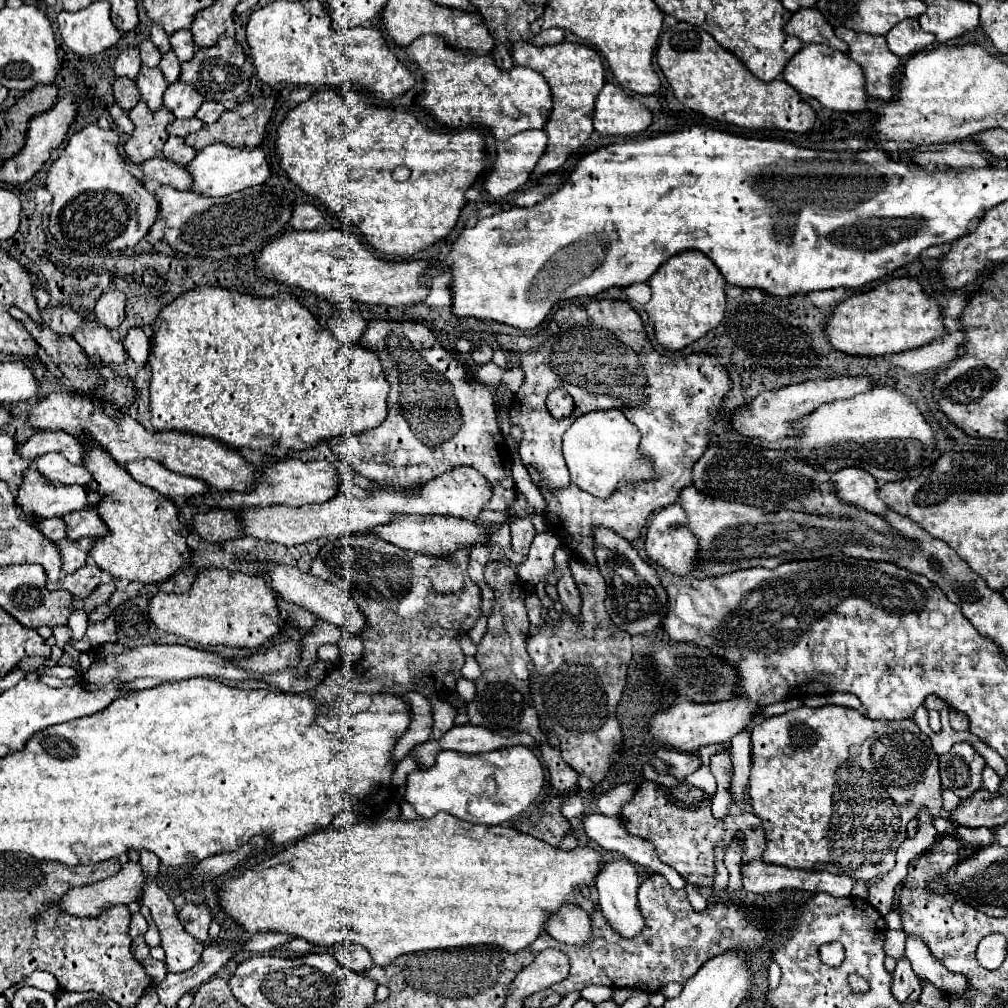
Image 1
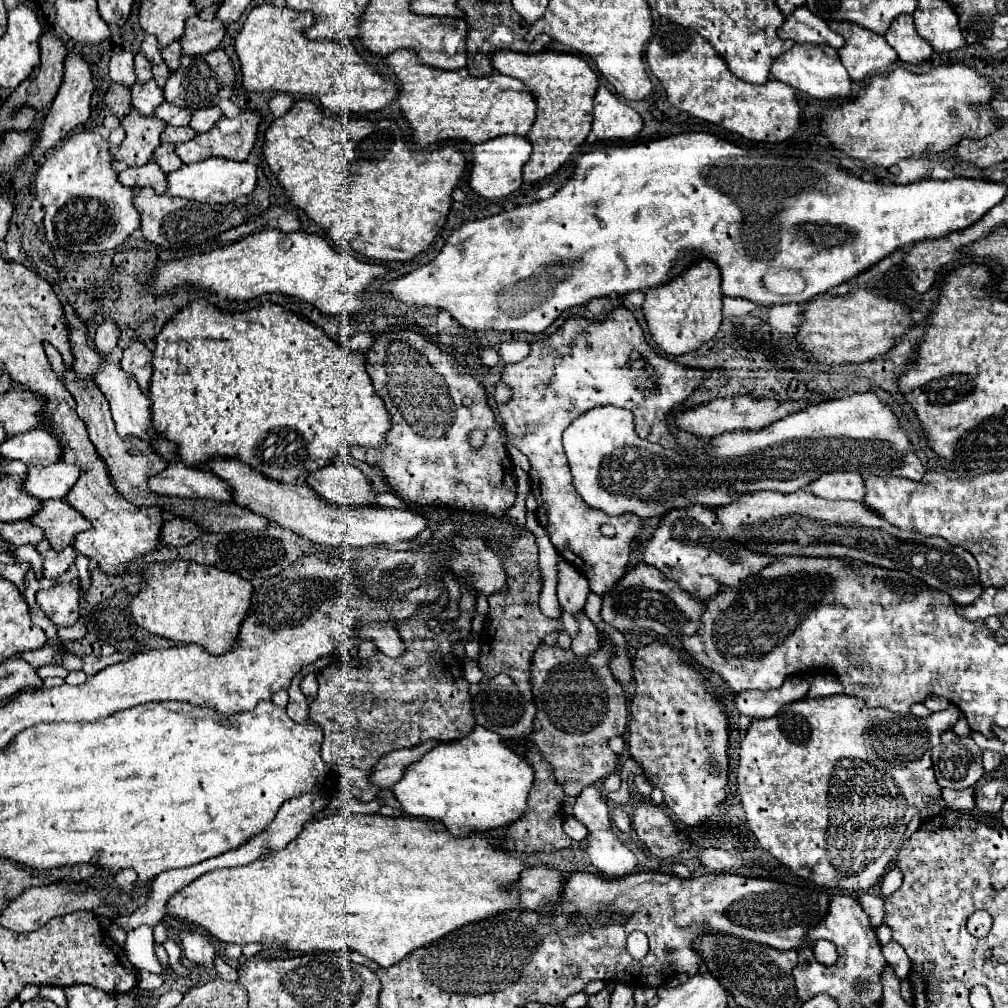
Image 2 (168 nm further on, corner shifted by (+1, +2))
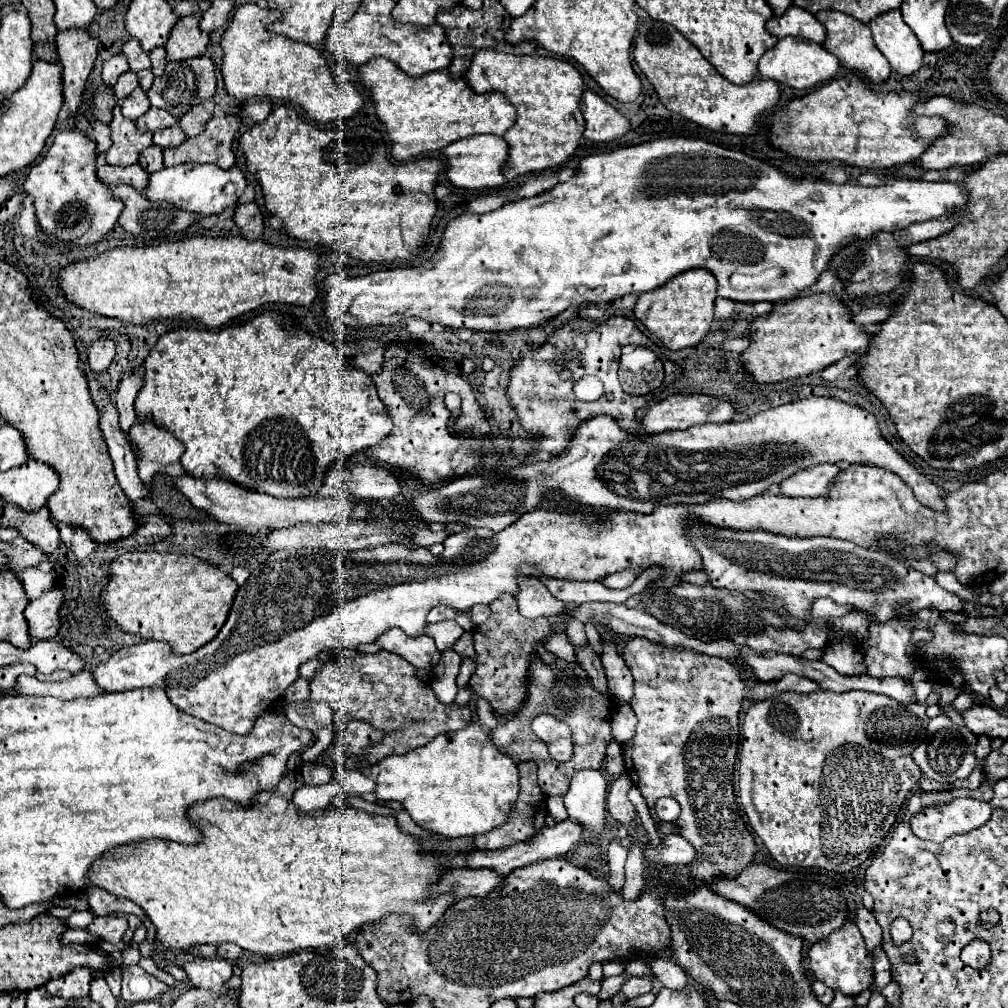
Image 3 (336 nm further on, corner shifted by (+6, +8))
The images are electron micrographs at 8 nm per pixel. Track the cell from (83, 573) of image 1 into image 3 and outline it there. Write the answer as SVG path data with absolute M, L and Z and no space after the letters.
M52 589L44 593L40 599L30 601L24 615L30 627L30 637L34 641L44 641L44 639L54 639L58 629L60 629L60 617L58 609L62 603L62 589Z

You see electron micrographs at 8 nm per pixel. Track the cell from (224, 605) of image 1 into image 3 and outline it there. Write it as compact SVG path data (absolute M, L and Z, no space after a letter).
M122 553L118 555L112 563L110 563L110 581L108 585L102 589L100 593L100 599L102 599L102 605L106 607L106 613L118 623L118 627L126 633L132 633L132 635L142 635L142 639L154 639L154 641L164 641L170 645L170 649L176 653L176 655L188 655L196 649L200 649L202 645L206 645L208 641L212 641L216 637L216 633L222 629L226 617L228 617L228 611L232 607L232 601L234 601L234 595L236 595L236 589L238 585L226 575L222 573L218 567L214 567L212 563L208 561L198 561L196 557L192 555L180 555L180 553Z

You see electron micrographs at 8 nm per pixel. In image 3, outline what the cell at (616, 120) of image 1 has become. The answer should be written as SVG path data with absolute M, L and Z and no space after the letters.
M594 91L582 93L582 115L586 121L584 137L594 143L608 143L628 133L630 123L624 115L620 115L612 105L608 105Z

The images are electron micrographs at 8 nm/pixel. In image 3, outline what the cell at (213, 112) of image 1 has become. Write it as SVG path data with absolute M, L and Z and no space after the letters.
M212 99L204 101L204 103L196 105L196 107L192 107L192 109L180 119L182 131L184 131L188 137L198 135L198 133L206 127L206 123L212 119L212 111L214 111L214 101L212 101Z

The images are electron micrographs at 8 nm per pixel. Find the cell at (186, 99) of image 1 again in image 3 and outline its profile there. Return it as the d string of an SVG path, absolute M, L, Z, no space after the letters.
M150 109L148 113L144 113L144 117L140 117L136 121L136 127L138 131L160 131L160 129L166 129L166 127L172 127L176 123L176 119L164 111L164 109Z

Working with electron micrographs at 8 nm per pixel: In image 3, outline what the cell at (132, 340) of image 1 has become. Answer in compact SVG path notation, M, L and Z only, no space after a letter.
M128 373L124 375L124 379L120 381L120 387L114 395L114 403L118 407L118 413L120 413L120 429L128 441L128 445L132 447L132 451L136 453L136 445L132 443L130 439L130 427L134 425L136 421L136 413L134 413L134 399L136 399L136 393L140 391L142 387L142 377L138 373Z

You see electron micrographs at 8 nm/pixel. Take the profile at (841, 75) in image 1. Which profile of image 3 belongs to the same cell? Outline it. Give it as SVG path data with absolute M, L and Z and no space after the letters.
M784 37L760 57L758 73L762 79L774 79L774 81L784 83L784 85L794 87L794 89L810 89L818 83L830 81L836 75L838 67L840 67L840 63L836 61L836 57L832 53L828 53L822 45L812 43L812 41L804 41L804 39Z

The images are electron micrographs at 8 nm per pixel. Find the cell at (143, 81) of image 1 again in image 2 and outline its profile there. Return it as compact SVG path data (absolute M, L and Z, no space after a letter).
M147 81L147 83L135 83L133 87L131 87L131 91L133 91L133 107L135 109L139 109L139 113L141 115L153 115L153 111L155 111L155 107L161 103L161 101L165 101L165 97L163 97L163 89L157 85L157 83L153 83L153 81Z

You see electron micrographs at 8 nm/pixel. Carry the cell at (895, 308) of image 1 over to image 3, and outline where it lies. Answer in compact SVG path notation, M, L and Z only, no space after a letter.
M802 293L782 305L774 305L766 317L752 319L748 341L750 345L740 355L744 371L754 383L772 385L822 371L850 353L864 351L870 335L852 321L848 309L834 295Z

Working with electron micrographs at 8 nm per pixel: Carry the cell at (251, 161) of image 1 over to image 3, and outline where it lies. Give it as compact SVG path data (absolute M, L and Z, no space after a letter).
M184 163L176 167L164 167L152 173L148 187L144 189L144 197L150 197L152 201L168 201L176 209L184 209L200 217L212 217L222 213L226 207L236 205L244 187L246 187L246 179L238 167L224 171L218 165L210 165L210 163L204 163L204 165Z

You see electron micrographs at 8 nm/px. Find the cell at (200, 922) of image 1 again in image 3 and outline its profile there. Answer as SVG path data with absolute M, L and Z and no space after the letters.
M192 959L184 965L184 971L190 977L190 983L194 987L210 989L214 993L226 995L228 993L228 981L232 977L234 965L226 959Z

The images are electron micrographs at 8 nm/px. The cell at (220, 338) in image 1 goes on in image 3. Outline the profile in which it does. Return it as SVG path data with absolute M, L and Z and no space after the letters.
M250 319L242 325L226 325L218 331L200 331L200 329L178 329L166 333L154 347L154 351L144 361L144 385L138 391L136 397L136 415L138 421L144 417L150 417L154 425L168 429L178 441L184 443L184 469L200 479L230 479L236 485L242 485L244 489L266 493L272 497L284 497L284 499L300 499L316 495L322 487L324 473L330 465L334 465L340 459L346 459L358 451L364 451L368 447L378 445L388 433L392 431L392 419L388 415L388 409L384 403L380 403L378 393L374 389L372 379L362 373L360 369L354 369L346 363L346 359L338 353L338 349L330 343L324 343L322 339L314 339L306 331L296 333L294 325L274 319Z

